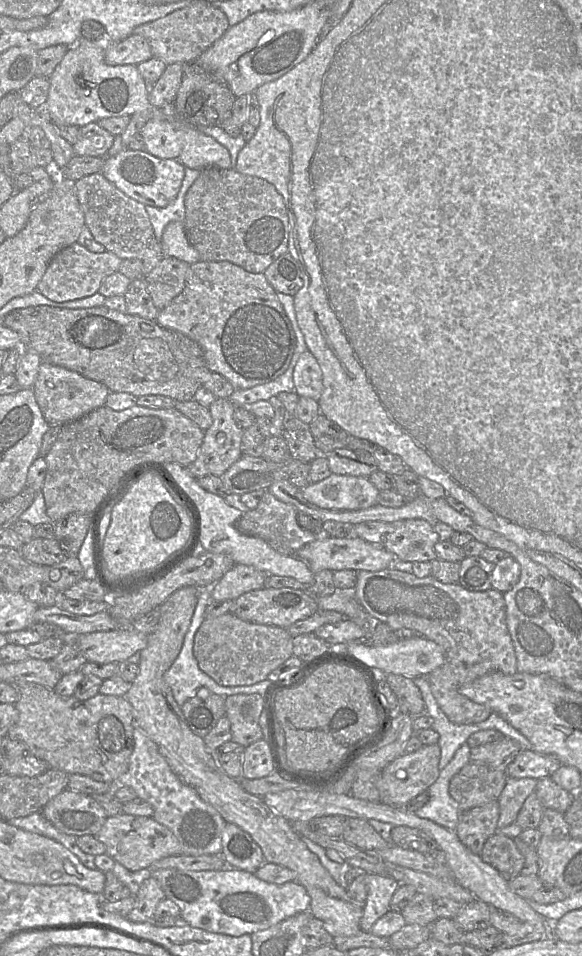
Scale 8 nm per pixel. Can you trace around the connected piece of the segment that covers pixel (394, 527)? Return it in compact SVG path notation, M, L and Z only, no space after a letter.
M424 519L389 522L389 533L382 545L403 562L428 562L437 558L434 545L439 535L434 526Z

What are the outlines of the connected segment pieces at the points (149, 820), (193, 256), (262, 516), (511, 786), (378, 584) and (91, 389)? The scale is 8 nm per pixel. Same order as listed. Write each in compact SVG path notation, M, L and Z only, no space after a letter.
M129 814L108 817L95 836L106 846L106 853L130 871L149 868L162 858L181 854L181 846L174 834L153 817Z
M182 221L170 222L165 227L161 246L166 256L175 257L189 265L200 261L198 252L187 240L184 222Z
M267 489L258 506L242 514L237 522L237 529L247 536L261 538L280 554L297 559L297 551L317 538L316 534L299 526L298 514L294 505L277 499Z
M507 778L497 800L499 804L498 833L511 839L519 836L522 828L516 824L516 818L524 801L535 791L537 782L535 778Z
M384 569L376 572L357 571L356 577L357 583L355 586L355 590L357 600L370 616L372 616L375 620L388 624L393 629L411 630L417 635L423 636L429 640L436 642L444 649L445 652L444 663L439 668L429 673L426 676L426 678L429 682L434 698L436 699L440 709L443 711L446 717L455 724L475 724L486 720L492 713L491 709L489 709L487 706L483 704L473 702L469 698L462 695L459 692L459 689L463 685L470 683L476 680L477 678L480 678L490 672L499 671L506 675L513 675L517 672L517 658L515 654L514 645L507 626L506 604L503 597L503 593L493 588L487 591L470 591L462 587L458 582L456 584L444 584L437 580L436 578L434 578L432 575L429 575L425 578L418 578L413 573L407 573L396 569Z
M41 363L32 389L41 412L50 426L63 426L105 406L110 393L108 387L102 383L88 379L78 372L48 363Z

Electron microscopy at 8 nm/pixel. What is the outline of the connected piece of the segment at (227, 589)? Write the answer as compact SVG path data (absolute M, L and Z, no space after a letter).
M234 564L223 577L211 586L213 601L235 600L240 595L261 589L267 574L244 564Z

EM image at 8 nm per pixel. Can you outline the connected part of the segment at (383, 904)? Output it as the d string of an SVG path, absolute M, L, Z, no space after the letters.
M366 873L367 897L360 920L360 930L369 932L378 919L390 910L391 899L399 883L390 876Z

